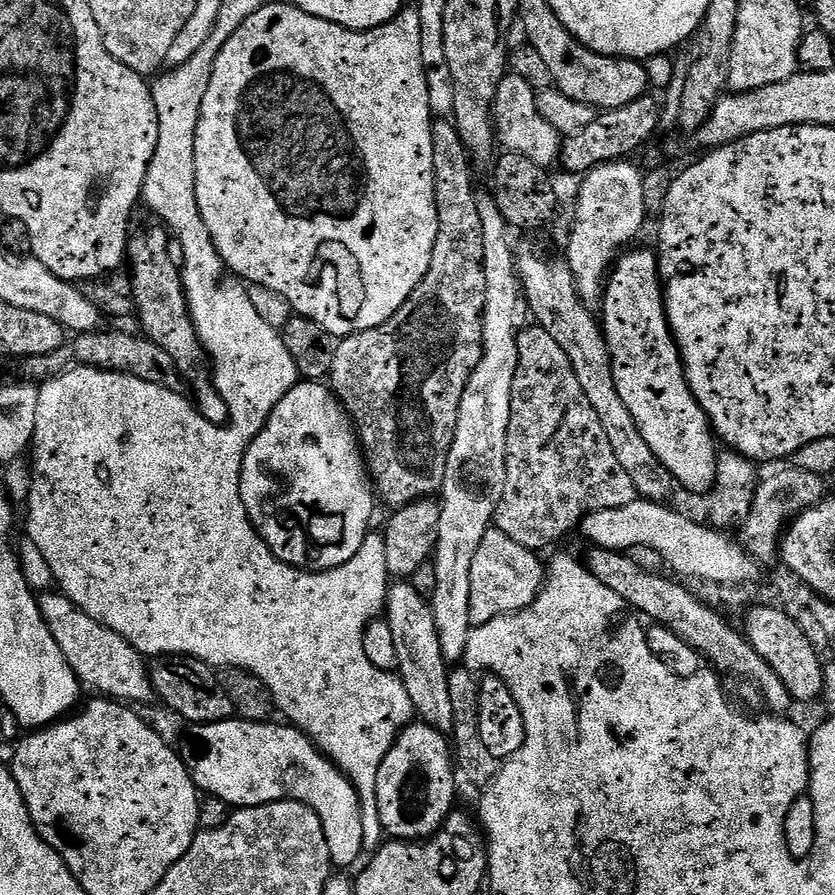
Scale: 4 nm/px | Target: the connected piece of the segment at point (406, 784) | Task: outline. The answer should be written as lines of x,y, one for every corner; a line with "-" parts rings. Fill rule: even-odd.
413,722
400,731
382,768
378,770
378,824
397,840
423,840
433,836
453,810
458,772
447,735
428,724

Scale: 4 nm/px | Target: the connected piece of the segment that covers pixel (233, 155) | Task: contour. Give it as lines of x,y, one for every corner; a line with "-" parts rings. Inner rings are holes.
273,2
257,12
247,13
244,20
232,32
232,37
220,48
216,61
212,64
212,73
206,77
206,98
202,98
202,110
198,118
198,130
194,142
194,162
196,163
196,193
198,194
198,210
202,214
202,222
206,222
206,230
210,230
210,238
218,250
218,254
228,265
233,276
240,277
249,285
264,286
289,301
295,315
305,316
322,326
332,336
343,338
353,336
362,330
374,330
382,326
391,316
414,294
418,282
426,278
430,270
430,258
434,254
434,242
438,238
438,210
434,198
434,133
432,133
432,100
433,93
428,91
428,73
422,62
422,23
415,7
401,7
400,13
390,22
365,32
350,30
338,26
334,22
326,22
322,18
314,18
314,14
306,14
306,10
297,8
295,3
280,4

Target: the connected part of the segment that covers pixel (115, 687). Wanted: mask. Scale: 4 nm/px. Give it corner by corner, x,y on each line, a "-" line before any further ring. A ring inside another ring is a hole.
45,591
39,597
40,613
58,642
58,650
70,662
74,674
85,689
93,688
93,693
117,702
127,702
132,706
141,706
153,699
152,681
148,679
148,664
145,657
126,638
114,634
106,626
94,622
80,608
75,608
59,591

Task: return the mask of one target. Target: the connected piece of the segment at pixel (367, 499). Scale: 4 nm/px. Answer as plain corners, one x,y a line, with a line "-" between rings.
267,421
263,430
249,440
240,465
240,493
246,514
279,560
305,572
325,572
350,562
358,554
373,527
372,511
377,504
366,464
298,464
298,456
270,456
270,422

